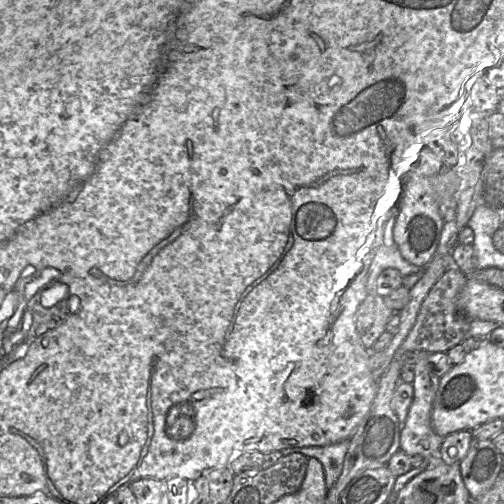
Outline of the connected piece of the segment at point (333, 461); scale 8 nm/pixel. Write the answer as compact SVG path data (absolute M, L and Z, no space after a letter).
M343 439L325 446L287 447L278 451L282 456L290 453L301 453L308 458L316 458L322 464L325 484L327 489L330 489L341 472L348 445L349 439Z

